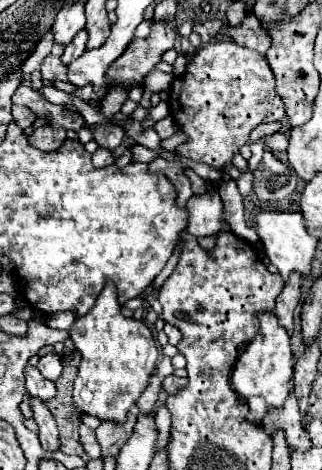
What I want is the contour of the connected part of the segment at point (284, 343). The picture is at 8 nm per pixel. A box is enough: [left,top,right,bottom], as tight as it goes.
[232,313,294,425]

